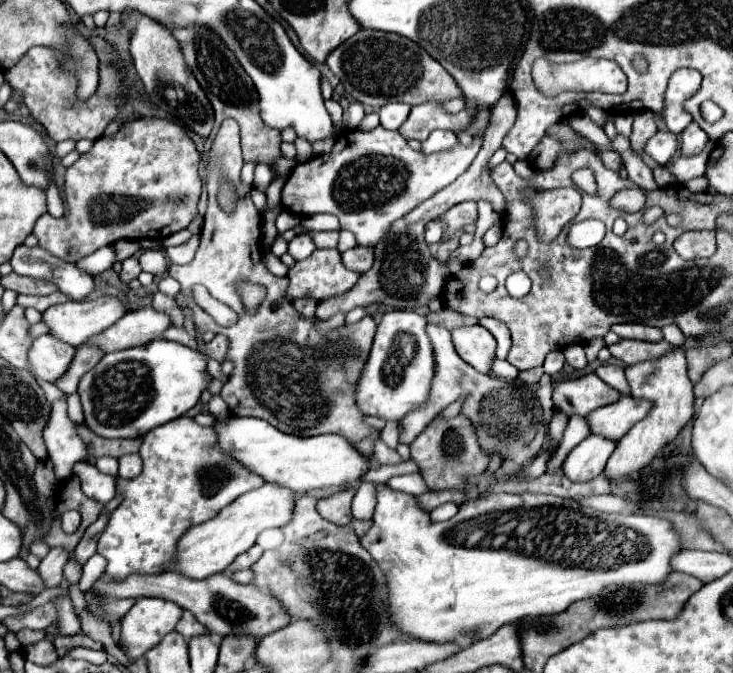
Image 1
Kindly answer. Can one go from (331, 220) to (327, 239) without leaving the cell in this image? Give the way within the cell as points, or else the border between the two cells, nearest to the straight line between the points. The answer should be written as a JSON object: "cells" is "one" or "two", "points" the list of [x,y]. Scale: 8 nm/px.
{"cells":"two","points":[[302,228],[316,232],[339,232]]}

